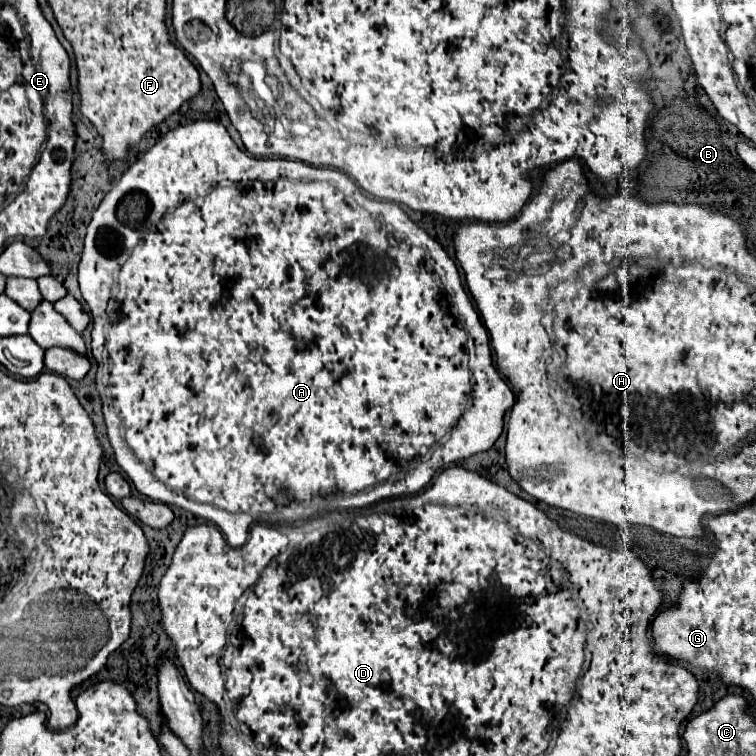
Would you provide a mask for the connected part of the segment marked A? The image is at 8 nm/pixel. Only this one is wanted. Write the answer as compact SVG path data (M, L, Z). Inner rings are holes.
M194 121L168 131L122 175L122 179L110 189L110 193L102 199L100 207L92 215L88 233L84 237L82 259L78 265L78 281L82 297L88 303L92 315L92 355L98 363L96 389L102 397L108 439L114 449L116 463L122 467L128 479L132 479L134 487L142 495L166 505L176 505L194 513L196 517L204 517L216 523L232 547L244 545L248 527L254 521L296 523L314 515L322 515L322 511L364 507L374 501L400 495L408 495L404 497L404 505L408 505L408 509L420 509L420 505L460 505L462 493L464 489L468 489L468 477L470 483L474 483L474 477L478 475L474 471L466 471L464 467L444 469L424 493L418 491L422 491L430 483L440 467L492 449L502 433L504 413L514 405L516 395L494 367L486 329L474 303L460 283L454 261L446 255L436 239L430 237L406 215L399 204L370 195L354 179L334 167L312 167L308 163L298 163L292 159L258 159L246 155L236 147L226 127L216 121ZM220 177L228 177L228 183L220 185ZM114 283L116 301L120 302L117 310L112 293ZM470 369L474 377L474 391L470 383ZM470 397L474 397L474 403L468 411L464 411ZM328 489L336 489L336 493L344 493L344 497L324 499L320 505L320 513L316 513L318 509L308 511L304 503L298 503L312 501L312 497L320 497L320 493L328 493Z

